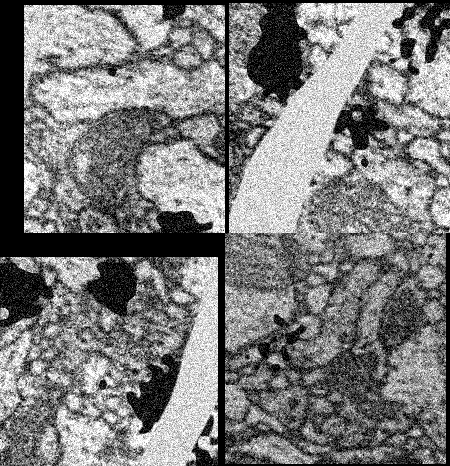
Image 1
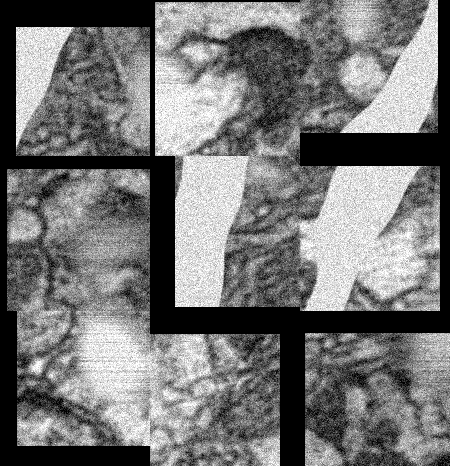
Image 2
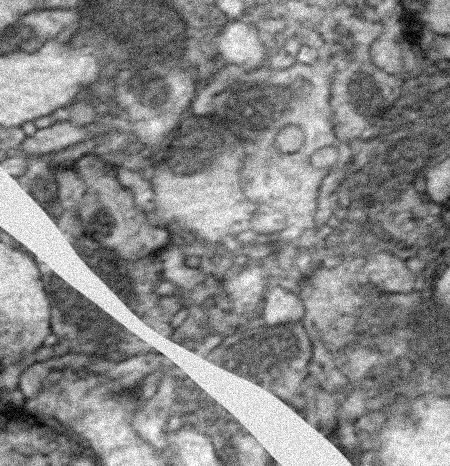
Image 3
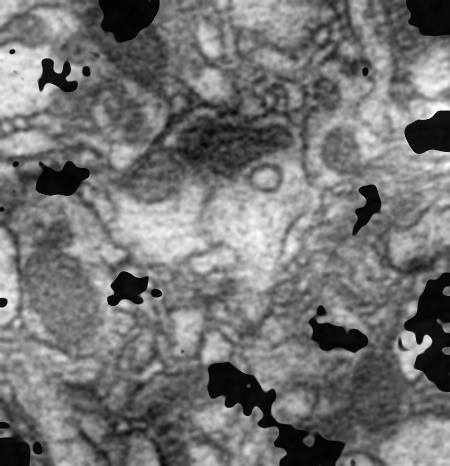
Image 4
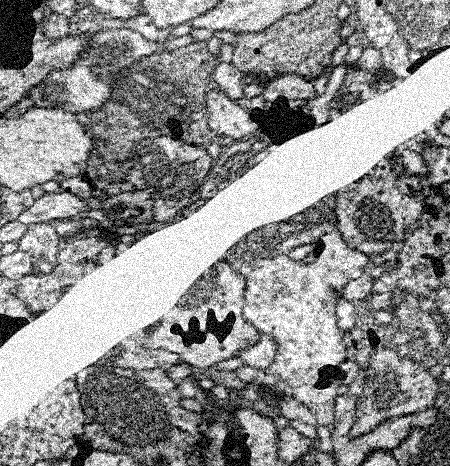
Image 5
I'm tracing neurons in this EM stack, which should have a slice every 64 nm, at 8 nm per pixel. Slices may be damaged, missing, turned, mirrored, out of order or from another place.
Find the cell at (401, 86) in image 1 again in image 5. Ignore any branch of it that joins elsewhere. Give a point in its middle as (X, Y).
(261, 355)

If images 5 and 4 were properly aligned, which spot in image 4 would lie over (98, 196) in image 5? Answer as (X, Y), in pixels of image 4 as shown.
(60, 134)

